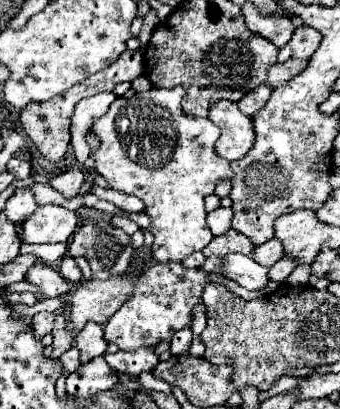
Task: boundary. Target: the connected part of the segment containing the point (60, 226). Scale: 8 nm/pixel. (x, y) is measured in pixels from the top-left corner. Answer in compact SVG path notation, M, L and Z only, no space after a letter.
M42 206L34 216L22 222L20 240L26 244L66 242L78 226L78 216L62 206Z

